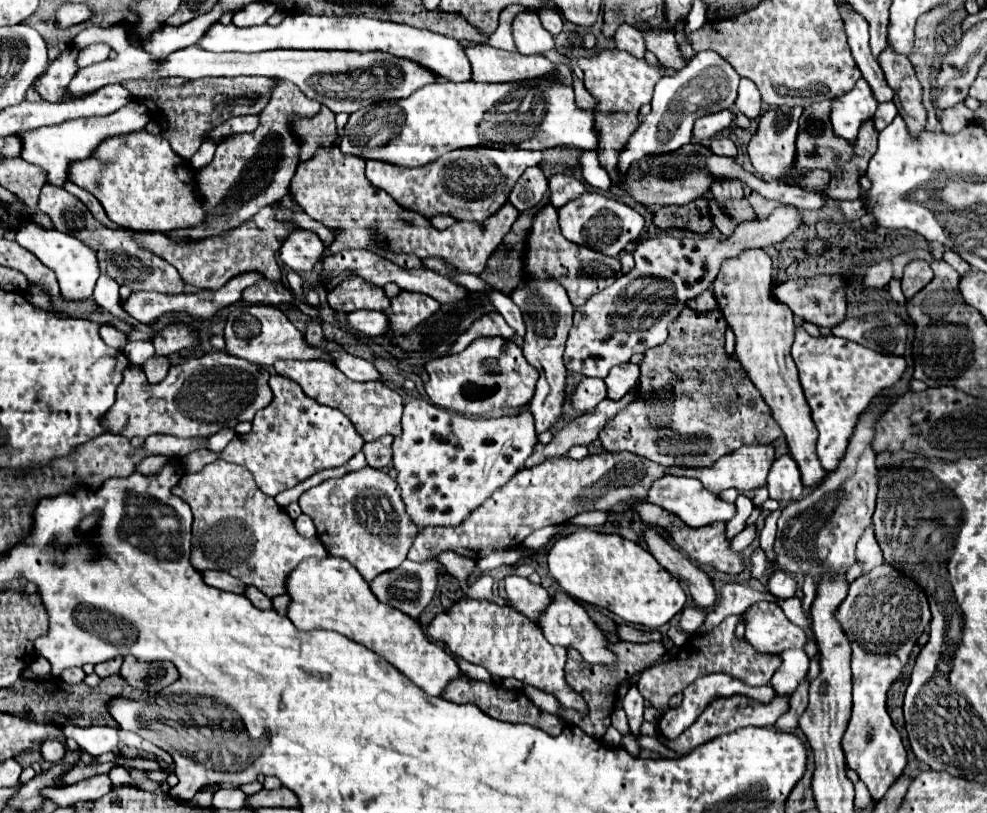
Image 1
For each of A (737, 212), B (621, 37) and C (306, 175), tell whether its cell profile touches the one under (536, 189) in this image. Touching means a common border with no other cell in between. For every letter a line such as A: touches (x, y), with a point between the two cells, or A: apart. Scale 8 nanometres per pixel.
A: apart
B: apart
C: touches (514, 206)

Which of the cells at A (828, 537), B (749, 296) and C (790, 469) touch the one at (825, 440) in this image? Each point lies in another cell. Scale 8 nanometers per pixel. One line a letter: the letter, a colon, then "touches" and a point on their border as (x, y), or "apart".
A: touches (845, 450)
B: touches (806, 401)
C: apart

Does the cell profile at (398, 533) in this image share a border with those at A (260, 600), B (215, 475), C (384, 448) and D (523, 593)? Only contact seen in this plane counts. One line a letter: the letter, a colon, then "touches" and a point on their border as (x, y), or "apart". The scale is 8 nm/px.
A: apart
B: touches (322, 545)
C: touches (375, 467)
D: apart

